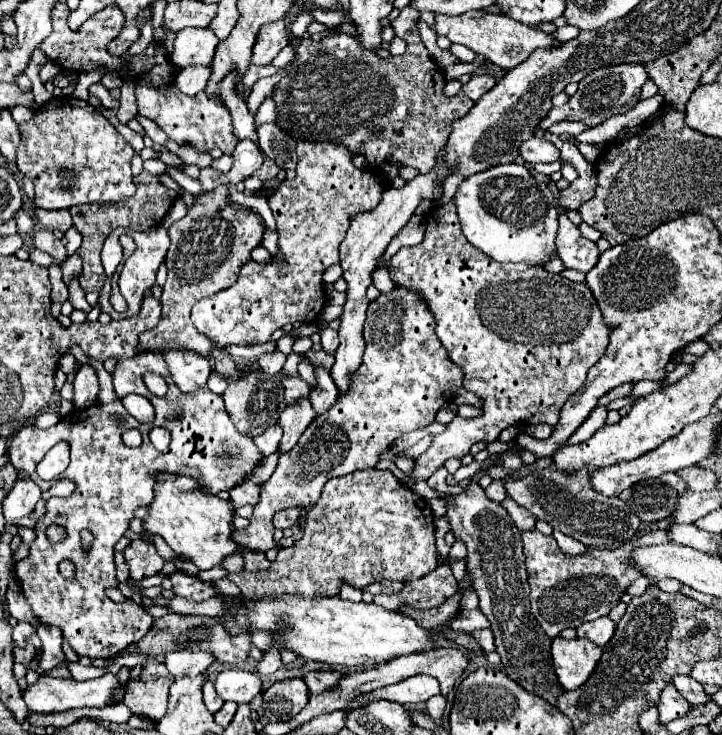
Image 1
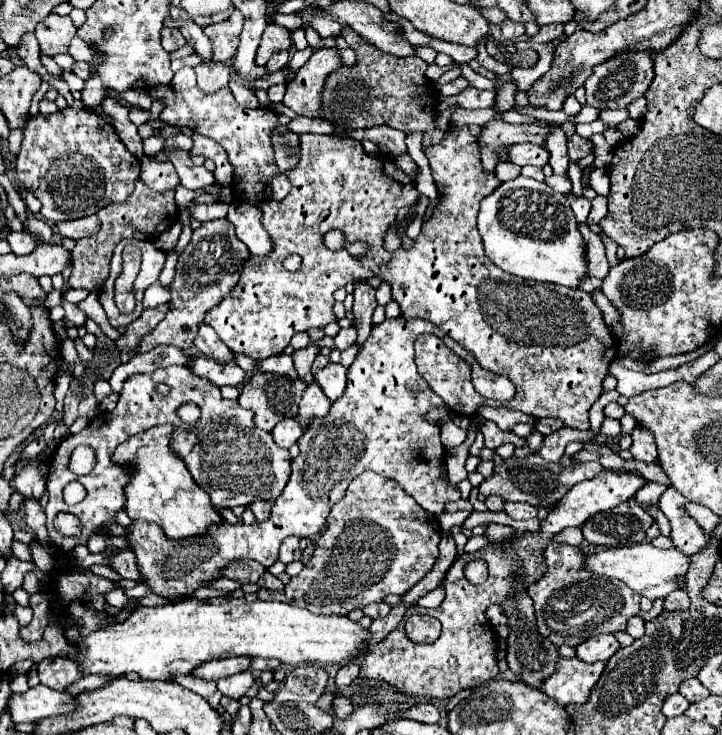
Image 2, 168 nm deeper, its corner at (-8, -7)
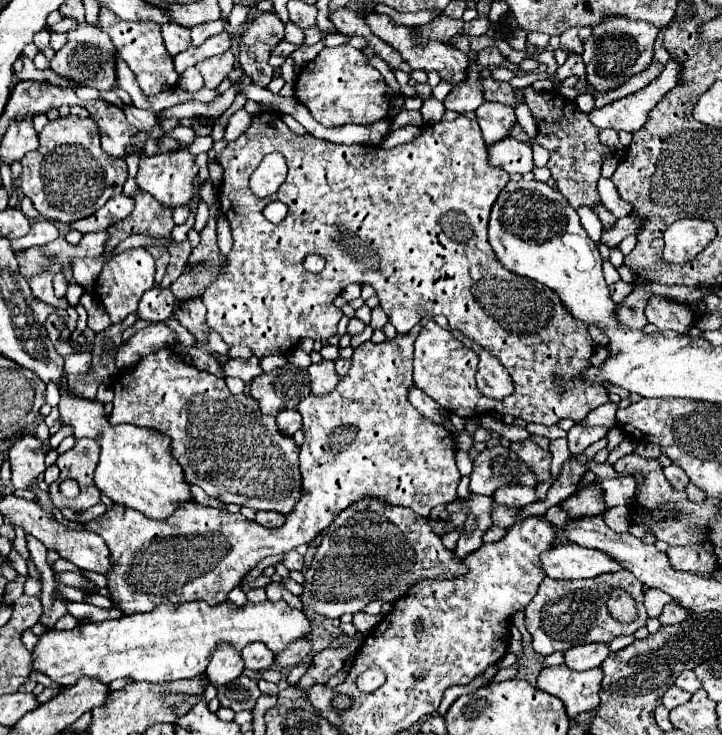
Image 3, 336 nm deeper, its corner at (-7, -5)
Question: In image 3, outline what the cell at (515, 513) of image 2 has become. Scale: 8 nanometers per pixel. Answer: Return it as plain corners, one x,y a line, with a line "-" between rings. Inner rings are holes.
499,487
499,491
495,491
493,499
495,499
495,503
505,505
505,507
525,507
525,505
537,501
535,489
531,489
531,487

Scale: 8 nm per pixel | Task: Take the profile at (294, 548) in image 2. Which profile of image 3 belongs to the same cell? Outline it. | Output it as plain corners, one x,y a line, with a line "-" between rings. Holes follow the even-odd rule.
289,551
285,557
283,557
283,565
287,569
297,569
301,571
303,569
303,555
299,555
297,551

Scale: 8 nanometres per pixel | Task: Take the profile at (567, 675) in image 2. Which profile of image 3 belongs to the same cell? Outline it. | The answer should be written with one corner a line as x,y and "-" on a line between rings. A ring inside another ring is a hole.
567,665
545,667
537,677
537,689
559,697
567,709
569,719
599,705
603,669
571,671

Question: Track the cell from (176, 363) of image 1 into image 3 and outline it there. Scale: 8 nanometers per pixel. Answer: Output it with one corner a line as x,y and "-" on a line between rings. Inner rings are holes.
251,357
249,361
245,361
245,359
227,359
223,363
223,373
225,373
225,377
239,377
241,381
251,383
263,371
259,367
259,359

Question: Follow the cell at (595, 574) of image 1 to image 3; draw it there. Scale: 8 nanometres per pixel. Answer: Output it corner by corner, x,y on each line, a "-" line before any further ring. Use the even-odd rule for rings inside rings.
619,571
611,575
599,575
595,579
543,579
539,585
537,595
524,610
525,623
528,632
532,635
532,646
539,655
551,655
553,651
567,651
575,645
603,641
609,643
617,635
631,635
647,621
647,611
643,607
643,583
635,579
629,571
-
623,589
635,599
639,605
639,613
635,621
623,623
611,617
607,609
609,591

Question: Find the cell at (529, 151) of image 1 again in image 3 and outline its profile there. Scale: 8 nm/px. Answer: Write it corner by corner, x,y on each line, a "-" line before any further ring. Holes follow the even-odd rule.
513,137
503,139
503,143
495,143
495,147
487,149
493,165
501,167
507,173
527,173
535,167
531,145
517,141

